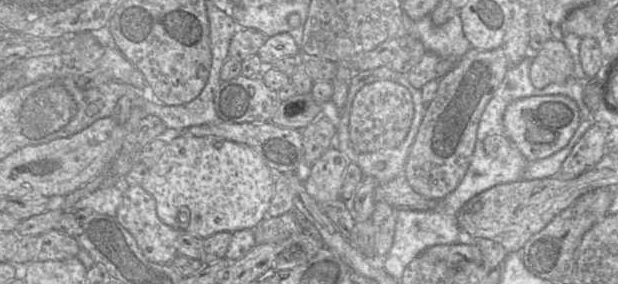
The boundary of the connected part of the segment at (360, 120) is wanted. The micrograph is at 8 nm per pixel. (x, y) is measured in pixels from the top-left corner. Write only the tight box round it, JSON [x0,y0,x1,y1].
[349,80,414,153]

